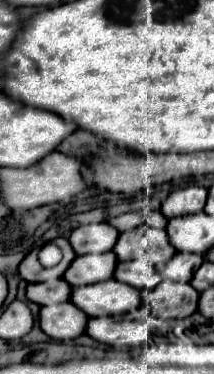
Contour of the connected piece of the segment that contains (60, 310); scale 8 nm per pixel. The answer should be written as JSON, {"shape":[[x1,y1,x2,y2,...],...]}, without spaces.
{"shape":[[71,301,61,303,61,305,49,305,41,307,39,313,39,325,41,329,57,341,69,341,85,333,85,323,89,317,81,313]]}

